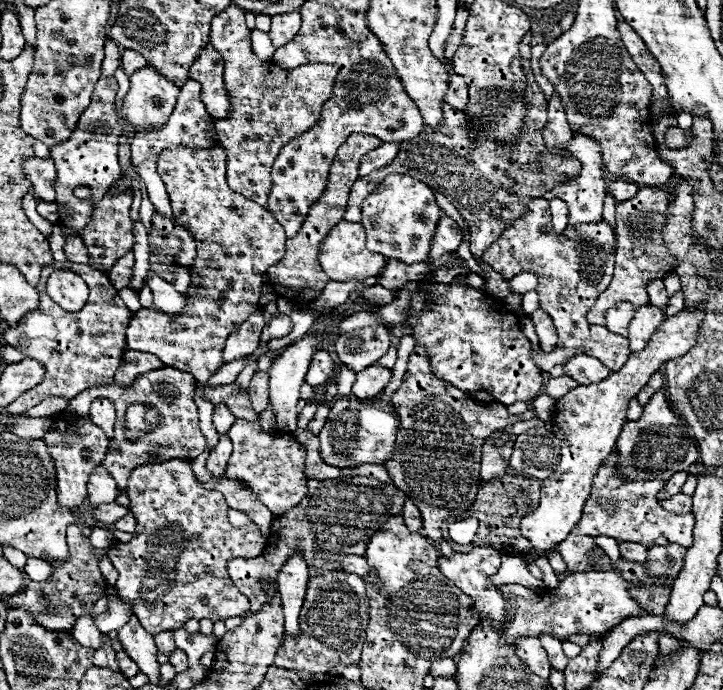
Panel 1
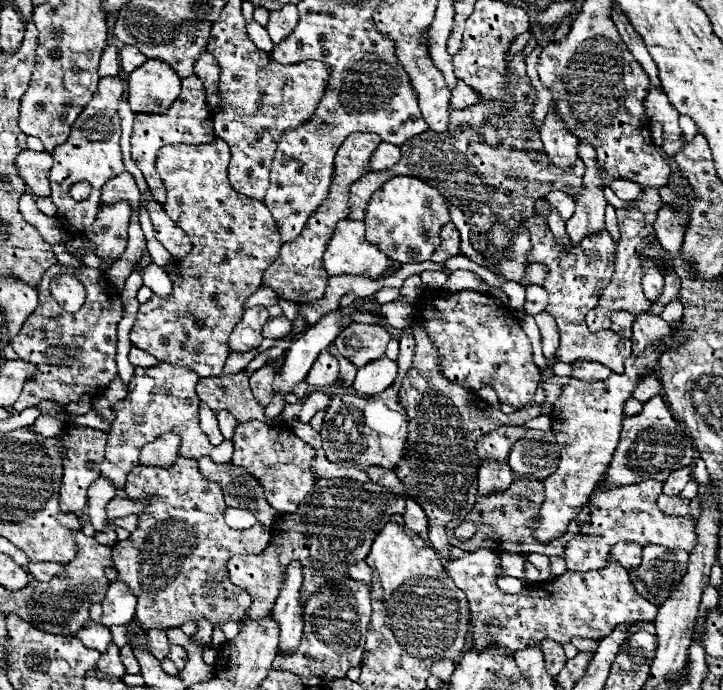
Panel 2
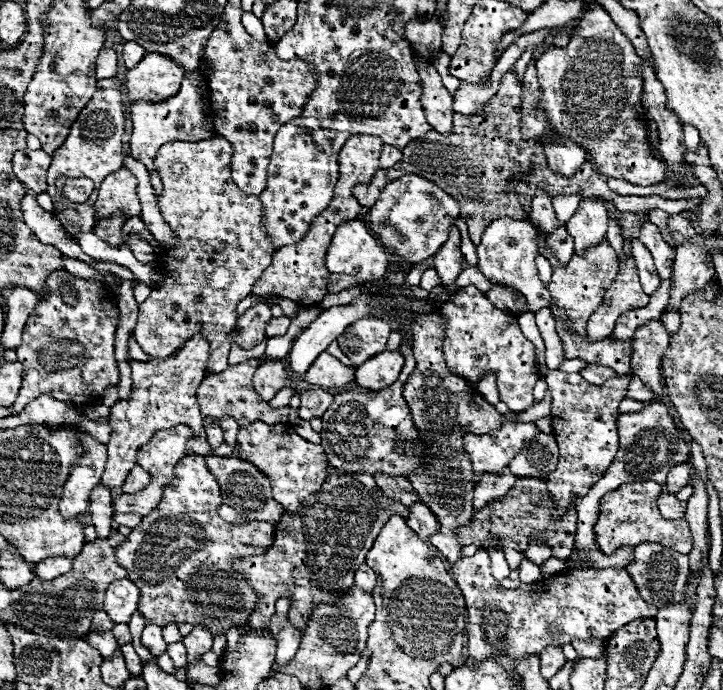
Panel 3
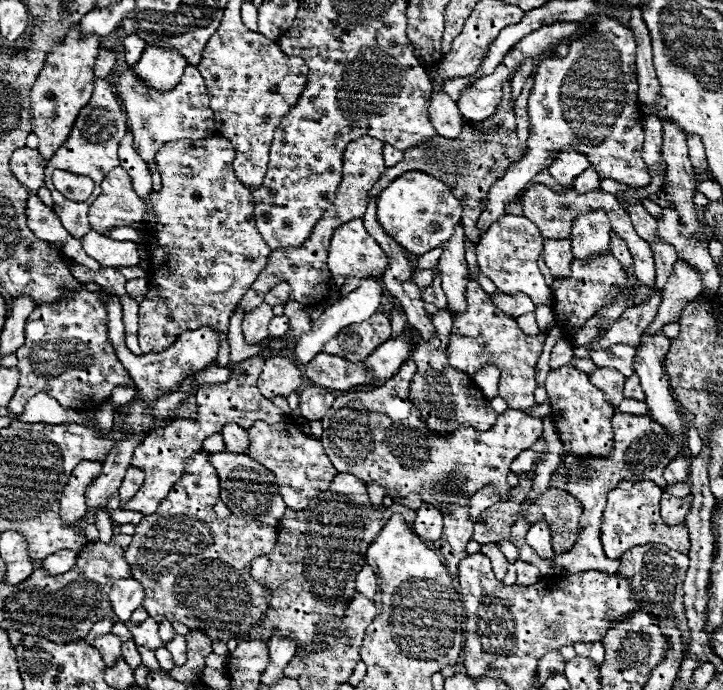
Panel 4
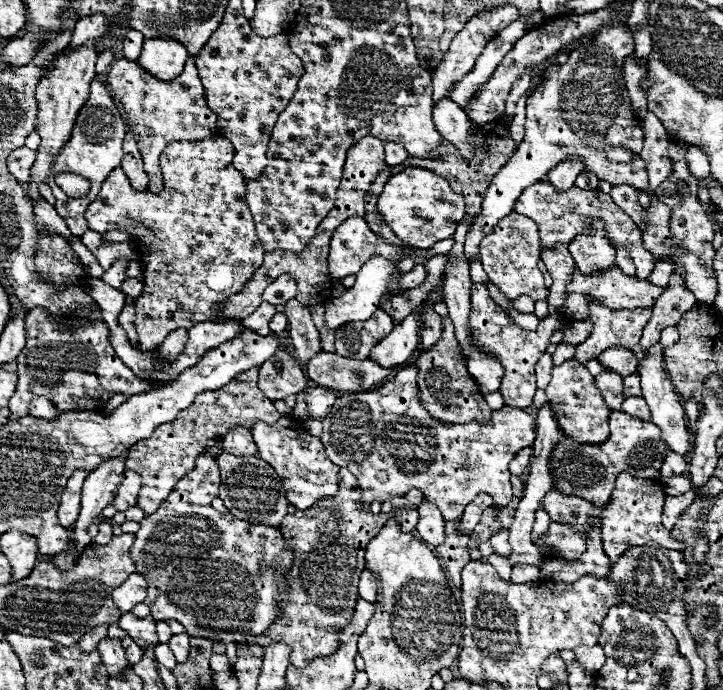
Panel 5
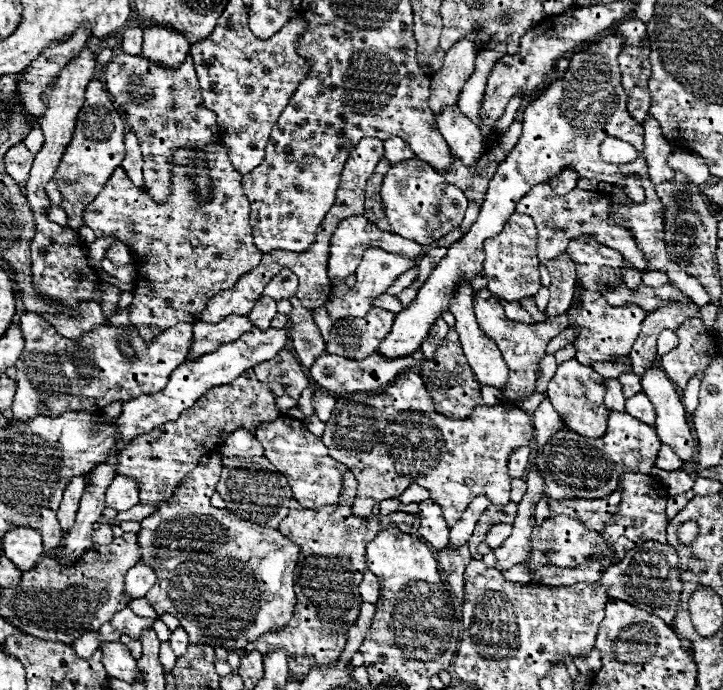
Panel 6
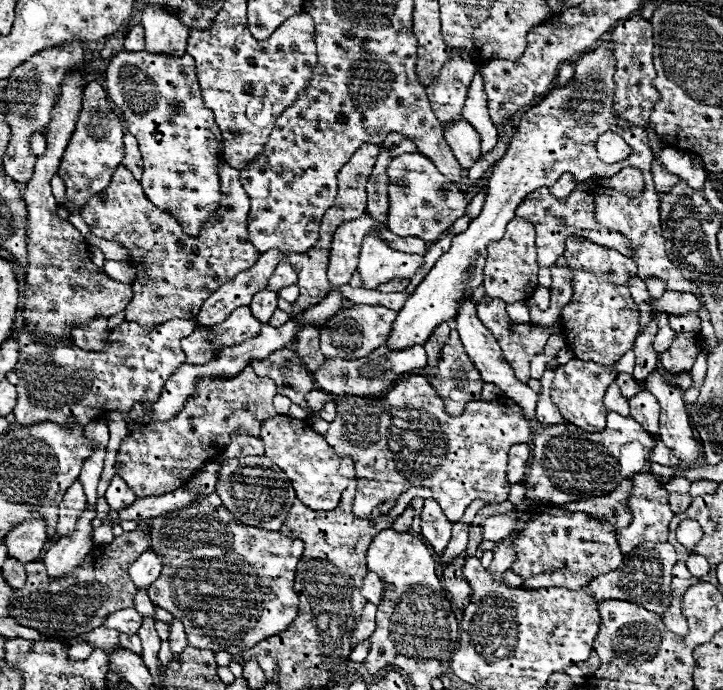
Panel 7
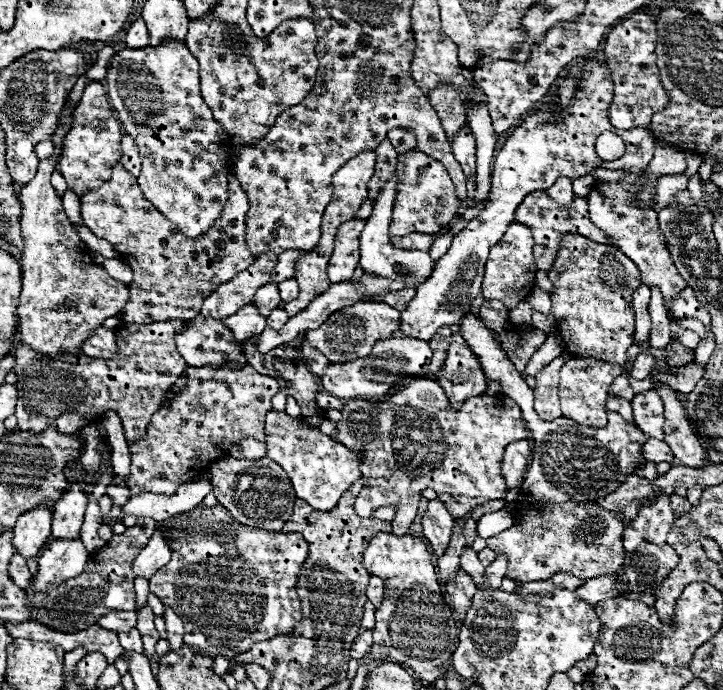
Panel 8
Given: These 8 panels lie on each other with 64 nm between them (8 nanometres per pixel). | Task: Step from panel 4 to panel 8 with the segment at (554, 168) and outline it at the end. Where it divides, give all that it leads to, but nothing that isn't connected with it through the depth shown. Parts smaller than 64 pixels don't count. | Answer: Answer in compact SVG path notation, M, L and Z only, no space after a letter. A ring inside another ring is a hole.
M558 178L558 182L554 186L550 186L548 190L548 196L552 200L556 200L558 204L570 204L572 198L574 198L574 192L572 192L572 180L570 178Z

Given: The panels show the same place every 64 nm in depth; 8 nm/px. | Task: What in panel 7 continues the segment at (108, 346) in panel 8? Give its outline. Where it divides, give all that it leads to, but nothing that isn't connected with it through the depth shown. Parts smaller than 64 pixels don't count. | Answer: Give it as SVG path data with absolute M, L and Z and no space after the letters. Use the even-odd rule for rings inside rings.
M96 318L94 322L86 322L86 326L74 326L74 330L70 330L70 338L74 338L74 344L82 350L102 350L106 346L106 330L106 318Z

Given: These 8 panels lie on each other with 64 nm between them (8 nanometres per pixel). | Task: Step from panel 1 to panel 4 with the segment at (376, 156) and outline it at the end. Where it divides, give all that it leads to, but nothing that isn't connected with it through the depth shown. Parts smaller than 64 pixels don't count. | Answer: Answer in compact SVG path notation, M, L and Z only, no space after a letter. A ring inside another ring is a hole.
M386 144L384 146L384 164L386 166L394 166L394 164L398 164L400 160L402 160L402 150L396 150L394 146L390 146L390 144Z

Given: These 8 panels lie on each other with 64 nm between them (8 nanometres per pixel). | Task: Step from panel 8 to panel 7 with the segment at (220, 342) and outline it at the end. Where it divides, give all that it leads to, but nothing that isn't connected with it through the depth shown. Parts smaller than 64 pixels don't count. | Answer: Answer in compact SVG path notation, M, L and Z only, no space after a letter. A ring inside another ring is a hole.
M196 326L194 334L182 340L182 350L186 354L186 362L204 364L214 358L220 348L210 346L210 332L206 330L206 326Z

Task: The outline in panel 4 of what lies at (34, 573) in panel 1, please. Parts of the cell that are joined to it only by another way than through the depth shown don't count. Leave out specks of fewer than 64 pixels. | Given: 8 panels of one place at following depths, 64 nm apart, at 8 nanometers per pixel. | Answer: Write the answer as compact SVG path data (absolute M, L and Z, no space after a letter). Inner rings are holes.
M60 550L58 554L50 554L50 558L44 558L40 562L40 568L46 570L46 574L50 576L58 576L58 574L66 574L76 562L76 554L70 550Z

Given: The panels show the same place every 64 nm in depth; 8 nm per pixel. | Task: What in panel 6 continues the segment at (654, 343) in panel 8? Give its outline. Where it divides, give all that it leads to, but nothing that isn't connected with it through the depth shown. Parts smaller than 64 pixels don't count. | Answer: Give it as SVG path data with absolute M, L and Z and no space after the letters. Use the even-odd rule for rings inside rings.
M650 270L648 274L642 274L642 282L646 284L646 286L664 286L664 284L668 284L670 280L668 280L668 274L664 272L664 270ZM662 330L662 334L658 336L658 354L668 354L674 346L678 344L678 336L672 330Z

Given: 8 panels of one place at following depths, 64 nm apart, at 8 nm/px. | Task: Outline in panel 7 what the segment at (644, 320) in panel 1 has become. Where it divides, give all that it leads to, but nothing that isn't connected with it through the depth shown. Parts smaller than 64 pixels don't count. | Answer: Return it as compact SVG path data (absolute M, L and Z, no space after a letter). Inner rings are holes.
M658 370L644 380L644 386L650 394L656 396L660 404L660 432L658 438L682 460L696 462L702 456L702 446L694 438L686 404L682 400L682 392L674 388Z

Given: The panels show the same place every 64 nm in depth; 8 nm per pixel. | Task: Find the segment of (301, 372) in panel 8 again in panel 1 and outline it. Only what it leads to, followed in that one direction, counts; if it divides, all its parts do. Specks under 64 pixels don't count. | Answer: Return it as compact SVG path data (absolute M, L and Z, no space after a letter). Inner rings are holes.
M256 372L252 376L248 396L250 396L252 408L256 414L260 414L268 408L268 374L266 372Z

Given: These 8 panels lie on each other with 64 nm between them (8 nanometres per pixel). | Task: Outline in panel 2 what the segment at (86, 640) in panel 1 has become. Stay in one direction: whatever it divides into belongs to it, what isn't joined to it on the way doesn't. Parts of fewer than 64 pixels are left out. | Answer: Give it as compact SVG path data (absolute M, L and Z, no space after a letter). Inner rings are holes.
M90 620L86 622L86 630L82 630L82 634L76 634L76 638L84 644L84 646L90 646L94 650L100 650L100 652L106 652L108 644L112 642L112 634L108 628L102 628L102 624Z

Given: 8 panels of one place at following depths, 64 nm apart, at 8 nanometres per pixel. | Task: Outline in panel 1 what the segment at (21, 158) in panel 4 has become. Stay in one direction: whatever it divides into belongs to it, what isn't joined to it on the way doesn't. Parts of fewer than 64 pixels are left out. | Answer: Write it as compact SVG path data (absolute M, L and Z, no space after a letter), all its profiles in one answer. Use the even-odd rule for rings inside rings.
M42 158L26 160L24 162L24 172L30 178L32 188L34 188L38 198L42 198L44 202L54 202L56 200L56 194L54 194L56 170L54 170L52 160L42 160Z

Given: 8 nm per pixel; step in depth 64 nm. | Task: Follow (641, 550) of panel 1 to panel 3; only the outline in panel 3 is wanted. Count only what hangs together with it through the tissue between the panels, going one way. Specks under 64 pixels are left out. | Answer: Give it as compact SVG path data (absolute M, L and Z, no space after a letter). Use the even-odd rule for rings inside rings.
M650 402L644 406L642 412L632 412L632 414L620 414L618 418L618 434L620 434L620 448L618 454L614 456L610 468L604 472L604 476L590 488L590 492L584 498L578 498L576 502L576 512L578 512L578 532L576 532L576 546L578 550L584 552L586 560L590 566L602 568L602 566L610 566L610 568L626 568L626 566L634 560L634 547L624 546L617 549L616 558L614 555L607 556L602 554L594 542L594 524L598 518L598 506L600 506L600 498L612 490L616 490L622 484L630 484L630 482L646 482L646 480L654 480L658 484L666 482L666 474L670 472L670 468L688 462L690 458L690 436L686 432L682 432L680 428L676 428L674 418L670 416L666 404L662 402Z

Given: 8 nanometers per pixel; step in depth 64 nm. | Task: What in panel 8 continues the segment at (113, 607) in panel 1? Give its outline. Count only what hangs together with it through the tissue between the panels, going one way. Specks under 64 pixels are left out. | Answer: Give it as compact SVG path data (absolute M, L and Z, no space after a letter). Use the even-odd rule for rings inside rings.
M156 530L158 534L154 534L154 538L148 542L148 546L142 550L142 554L134 560L134 574L140 578L150 580L156 570L160 570L160 566L166 566L170 562L170 548L168 542L160 536L160 530Z

